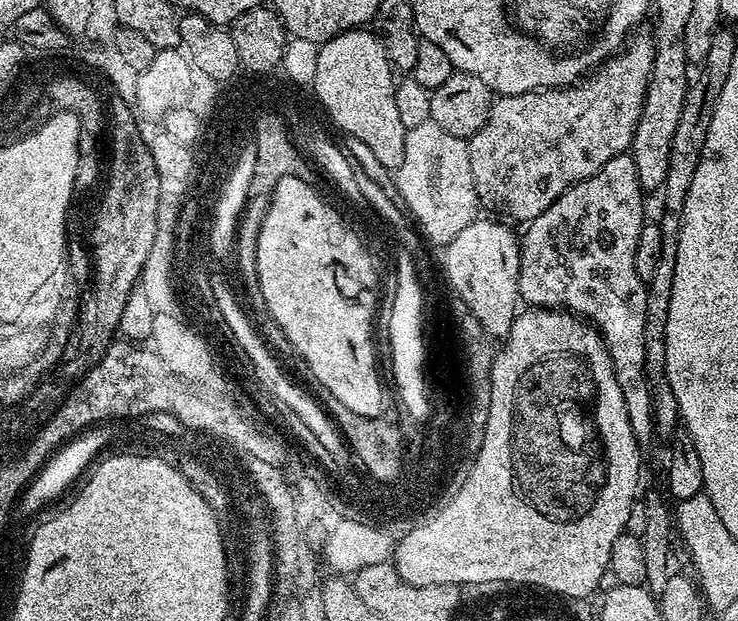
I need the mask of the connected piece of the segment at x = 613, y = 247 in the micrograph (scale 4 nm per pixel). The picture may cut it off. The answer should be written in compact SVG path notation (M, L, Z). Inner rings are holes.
M623 154L610 158L608 162L592 177L566 189L564 193L554 203L538 217L534 218L527 225L528 233L522 236L520 246L520 300L528 306L538 308L555 308L557 310L567 310L593 325L600 337L604 340L606 350L612 359L614 374L618 378L618 386L622 386L622 398L626 398L626 410L630 414L630 426L634 430L634 438L641 446L648 446L654 440L652 421L652 394L648 384L646 370L644 369L644 344L643 327L646 321L646 281L638 278L638 270L634 266L634 250L638 250L638 234L642 234L646 223L644 217L644 197L646 192L641 188L638 178L638 169L635 160L630 154Z

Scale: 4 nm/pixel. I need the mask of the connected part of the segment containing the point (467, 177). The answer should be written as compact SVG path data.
M432 120L407 129L406 158L402 158L402 166L394 170L394 183L395 193L404 199L404 208L409 213L412 211L420 219L420 224L424 227L423 239L428 239L432 244L440 244L439 246L447 246L454 238L458 238L461 230L466 230L470 222L478 219L478 213L482 208L475 192L467 141L463 137L446 133L446 130Z

